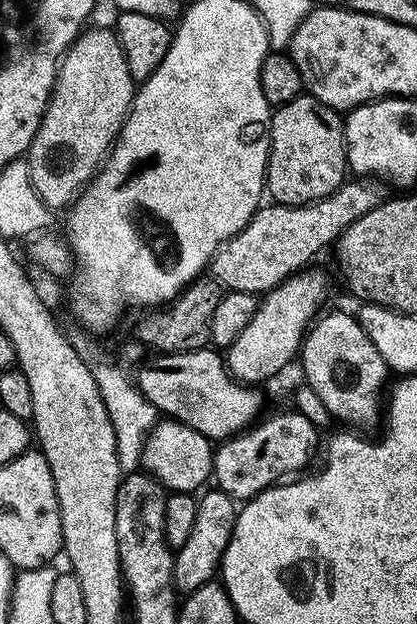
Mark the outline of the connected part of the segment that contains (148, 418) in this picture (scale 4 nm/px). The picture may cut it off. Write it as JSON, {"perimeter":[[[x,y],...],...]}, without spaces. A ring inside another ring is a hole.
{"perimeter":[[[93,356],[86,357],[85,365],[96,379],[97,389],[104,401],[105,409],[112,421],[113,433],[116,434],[117,461],[122,472],[135,472],[141,465],[142,450],[148,433],[158,421],[158,413],[133,380],[132,372],[122,364],[98,362]],[[130,376],[130,377],[129,377]]]}

